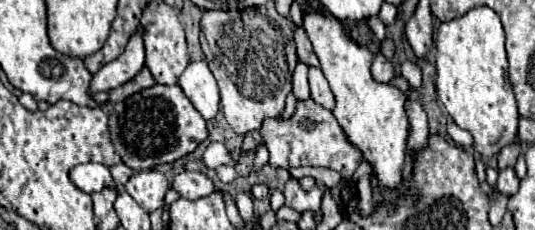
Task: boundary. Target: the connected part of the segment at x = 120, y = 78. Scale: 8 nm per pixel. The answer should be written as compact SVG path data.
M136 31L130 37L124 53L118 59L106 63L98 73L94 73L88 93L96 95L100 91L112 91L112 89L124 85L142 69L144 57L146 57L146 49L144 49L142 31Z

